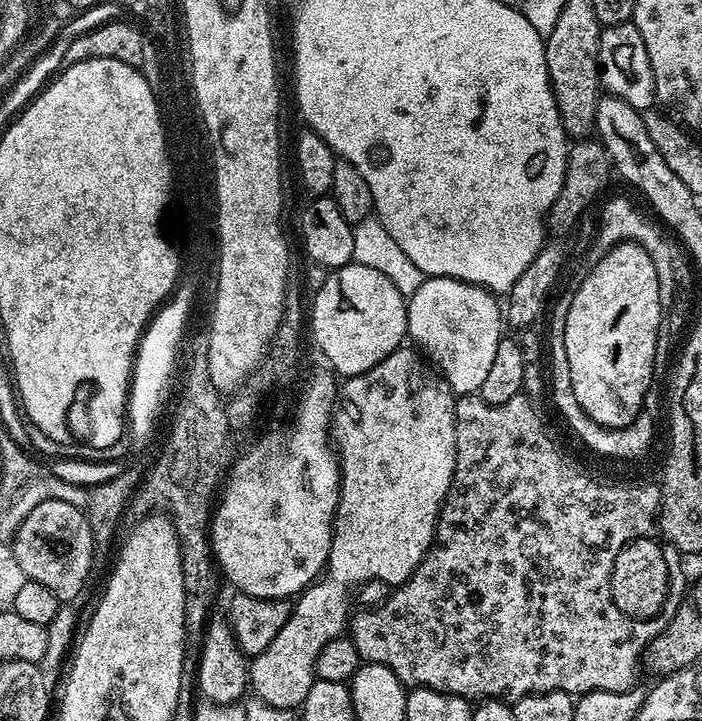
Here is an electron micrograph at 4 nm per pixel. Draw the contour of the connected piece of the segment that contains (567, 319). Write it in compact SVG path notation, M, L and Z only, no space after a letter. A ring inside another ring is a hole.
M622 241L591 265L588 277L576 288L564 312L566 362L570 362L570 382L574 398L596 423L608 428L624 428L641 415L644 395L654 379L655 343L660 322L658 270L650 254L633 241Z

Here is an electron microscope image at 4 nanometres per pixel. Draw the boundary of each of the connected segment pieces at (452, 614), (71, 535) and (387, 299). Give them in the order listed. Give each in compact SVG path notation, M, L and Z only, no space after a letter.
M464 394L456 401L456 469L454 470L454 478L450 490L446 494L443 504L440 505L440 517L436 523L436 539L424 561L412 571L412 576L402 585L393 587L392 592L377 608L372 608L369 612L360 612L351 617L350 635L354 646L358 646L358 654L361 661L370 664L381 664L391 670L397 676L400 683L409 689L414 688L430 688L445 692L451 696L462 696L469 702L479 702L482 700L503 700L505 702L515 702L521 700L523 696L529 696L535 692L569 692L572 697L579 697L586 692L627 692L629 688L637 683L636 667L641 667L644 649L648 647L648 643L664 629L665 621L660 618L653 619L632 619L624 616L622 610L618 610L618 606L611 600L611 571L614 570L615 558L619 551L622 550L626 543L624 532L632 532L636 528L636 524L653 523L654 517L660 510L660 490L655 483L652 484L603 484L600 480L595 480L592 476L587 476L580 468L575 468L566 457L560 453L558 445L552 441L552 436L548 433L548 428L544 425L544 420L540 417L540 412L527 400L527 395L521 394L510 398L510 402L502 402L502 406L490 406L478 394Z
M47 499L40 505L34 506L18 526L16 534L10 541L10 556L16 564L25 573L27 579L38 582L42 586L50 586L56 591L61 601L72 602L75 597L84 588L84 579L87 578L88 572L93 571L92 556L96 550L95 542L92 538L91 526L88 523L88 517L81 509L73 505L67 505L60 499Z
M353 262L329 271L325 278L325 284L316 291L311 299L310 330L312 326L312 336L316 339L321 354L328 359L329 366L327 365L327 367L337 377L357 376L378 366L378 362L382 362L390 354L394 354L400 349L408 336L406 298L400 294L398 286L394 286L394 282L390 282L390 278L386 278L386 274L378 274L378 270L370 270L370 266L362 266Z

